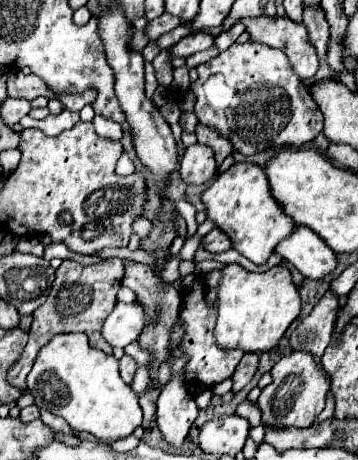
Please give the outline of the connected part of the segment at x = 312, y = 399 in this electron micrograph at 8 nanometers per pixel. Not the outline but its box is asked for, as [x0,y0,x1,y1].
[258,351,330,429]

